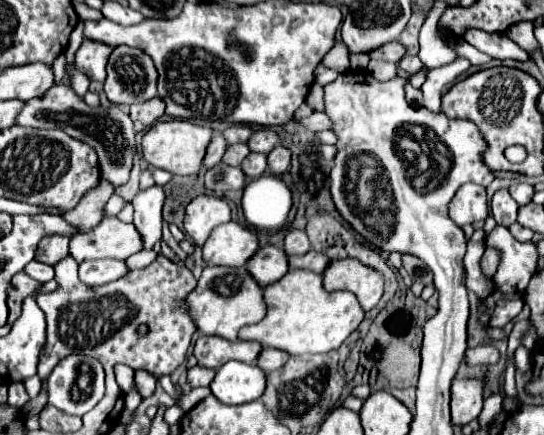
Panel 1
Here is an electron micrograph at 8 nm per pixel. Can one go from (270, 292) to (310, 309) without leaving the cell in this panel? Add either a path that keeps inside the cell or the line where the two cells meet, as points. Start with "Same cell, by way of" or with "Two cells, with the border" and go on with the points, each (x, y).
Same cell, by way of (290, 302)

